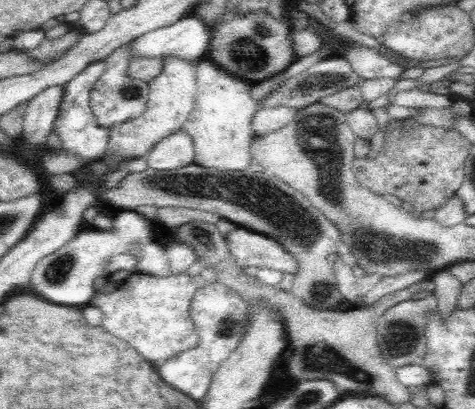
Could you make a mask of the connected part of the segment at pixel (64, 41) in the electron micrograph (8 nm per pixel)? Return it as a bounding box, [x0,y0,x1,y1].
[25,25,84,63]

